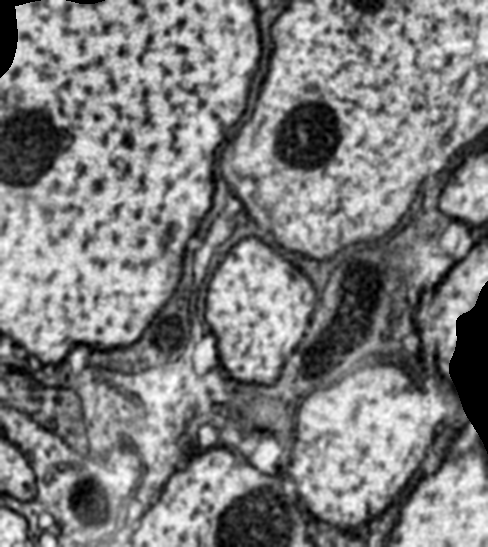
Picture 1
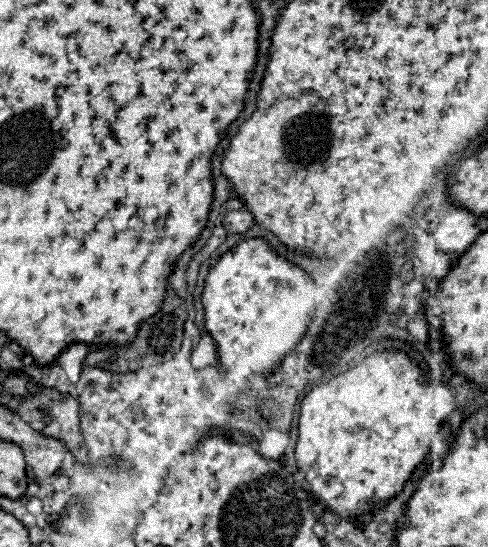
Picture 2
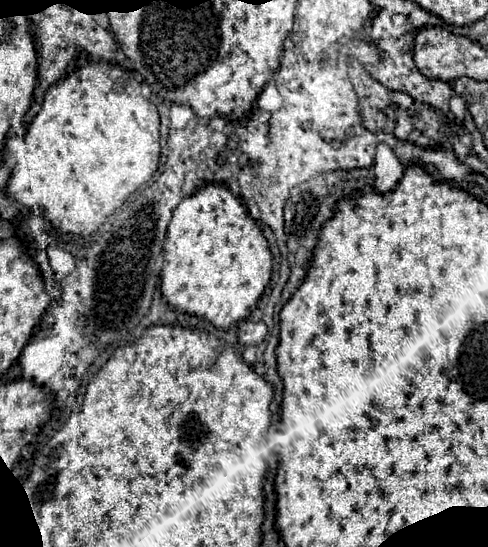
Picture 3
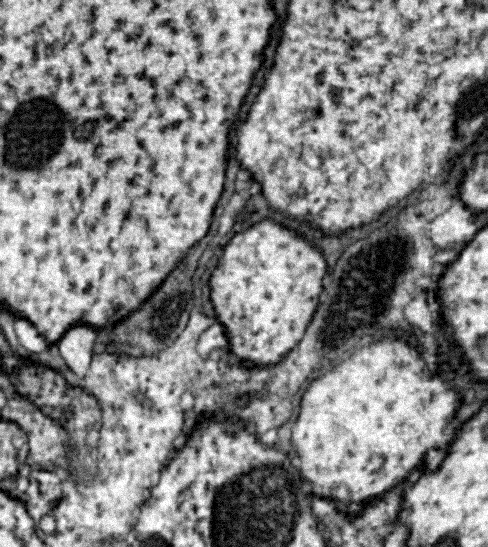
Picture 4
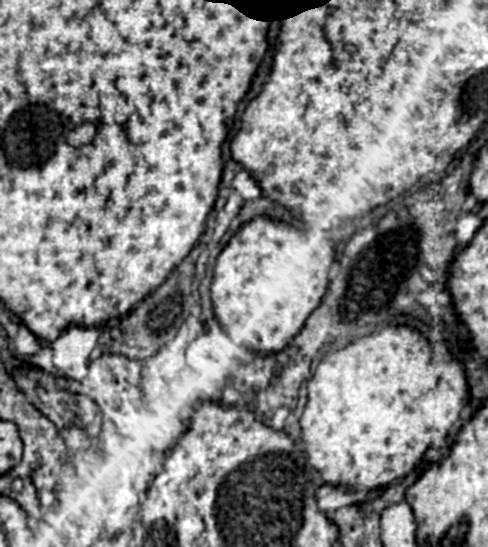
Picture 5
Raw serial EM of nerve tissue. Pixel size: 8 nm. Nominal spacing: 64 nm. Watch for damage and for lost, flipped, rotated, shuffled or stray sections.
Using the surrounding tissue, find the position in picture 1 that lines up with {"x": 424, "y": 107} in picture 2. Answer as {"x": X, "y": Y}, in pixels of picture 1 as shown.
{"x": 428, "y": 102}

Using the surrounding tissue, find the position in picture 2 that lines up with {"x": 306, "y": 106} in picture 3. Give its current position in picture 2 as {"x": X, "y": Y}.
{"x": 140, "y": 435}

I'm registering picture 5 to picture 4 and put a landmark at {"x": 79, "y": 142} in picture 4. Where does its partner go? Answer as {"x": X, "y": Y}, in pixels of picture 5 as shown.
{"x": 74, "y": 148}

